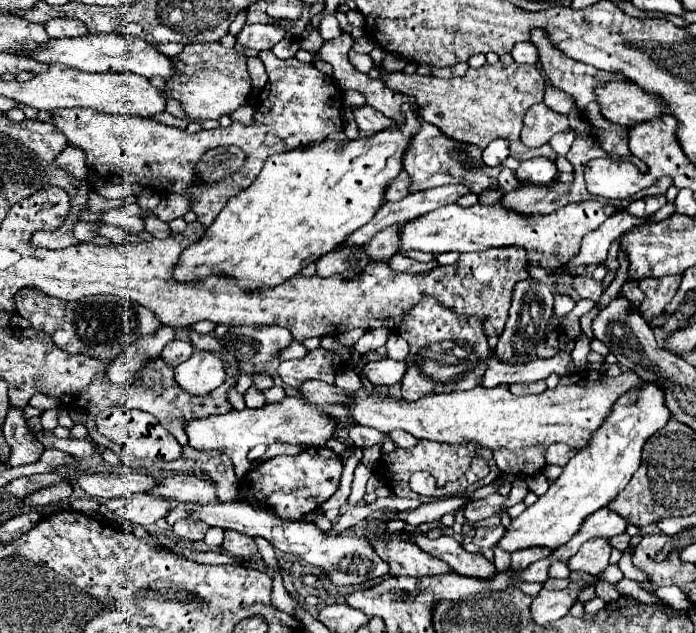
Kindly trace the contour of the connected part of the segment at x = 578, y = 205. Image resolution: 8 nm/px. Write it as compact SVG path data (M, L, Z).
M586 200L586 202L574 202L566 204L564 208L558 208L550 214L538 214L538 216L524 216L510 208L504 208L502 204L474 204L470 208L462 208L458 204L446 204L434 212L422 214L416 220L410 220L402 232L400 250L420 250L430 254L442 254L442 252L474 252L474 250L488 250L488 248L500 248L500 246L522 246L534 266L542 268L560 268L568 264L578 252L582 238L596 230L608 216L620 212L620 208L612 204L602 204L598 200Z

